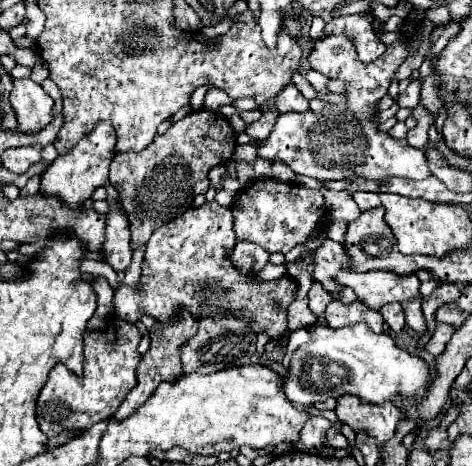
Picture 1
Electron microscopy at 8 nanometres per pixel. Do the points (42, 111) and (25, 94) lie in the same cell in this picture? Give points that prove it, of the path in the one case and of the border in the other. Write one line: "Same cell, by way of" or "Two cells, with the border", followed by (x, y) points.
Same cell, by way of (36, 96)

